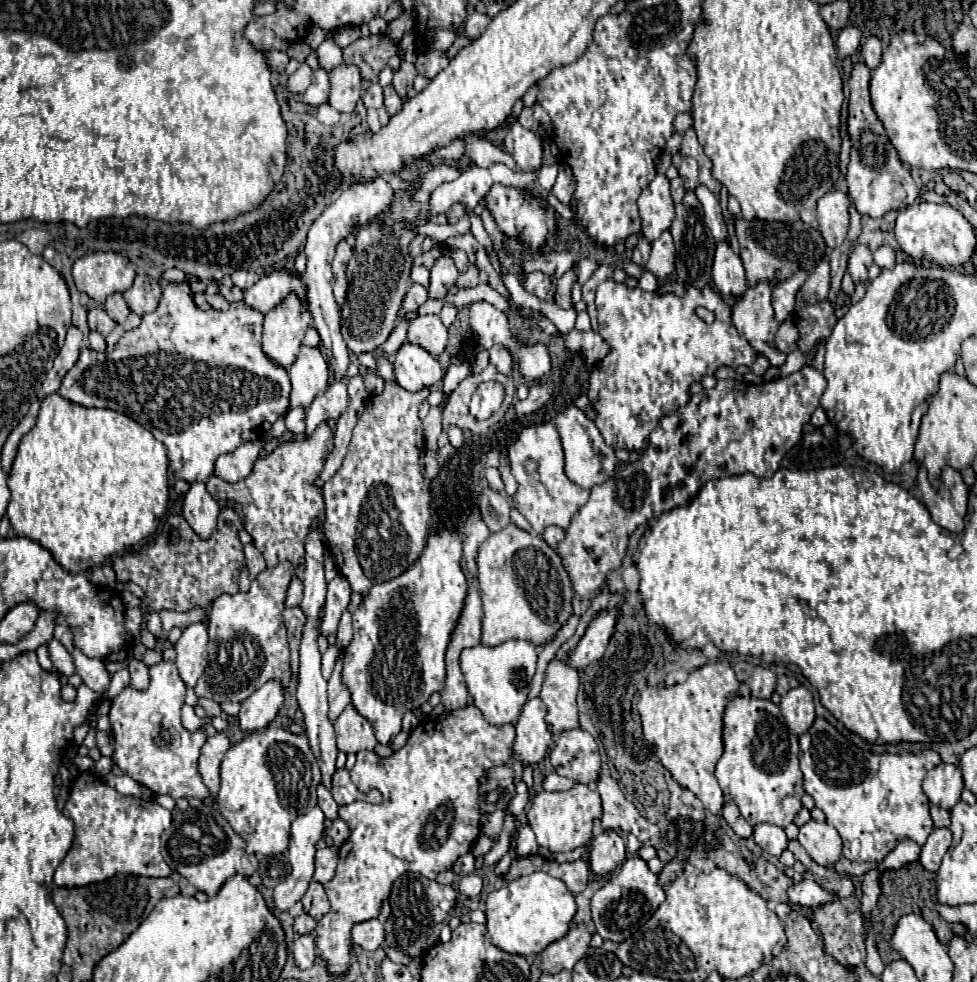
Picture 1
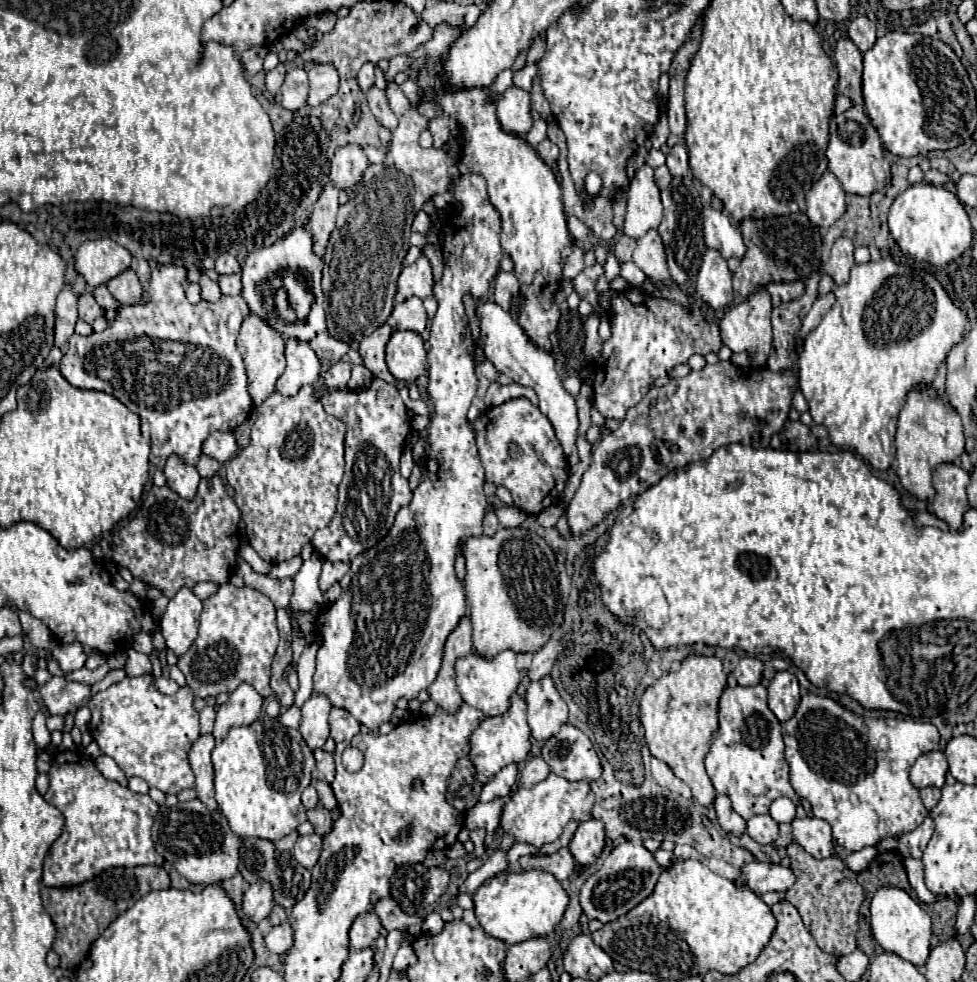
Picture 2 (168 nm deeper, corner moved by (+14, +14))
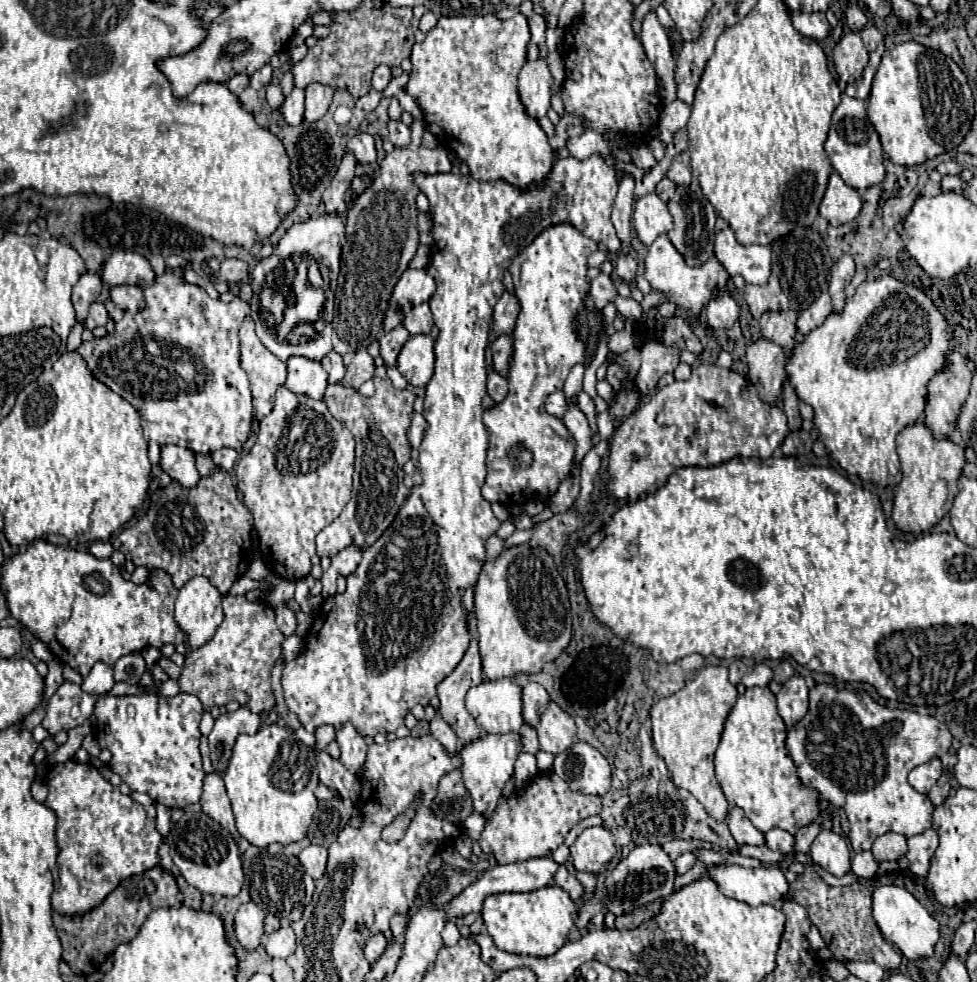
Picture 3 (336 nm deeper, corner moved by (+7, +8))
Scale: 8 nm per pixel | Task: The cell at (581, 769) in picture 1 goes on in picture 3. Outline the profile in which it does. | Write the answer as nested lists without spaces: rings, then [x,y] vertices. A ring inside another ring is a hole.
[[[575,743],[569,751],[555,757],[553,771],[567,781],[571,791],[605,795],[611,787],[611,767],[607,759],[589,743]]]

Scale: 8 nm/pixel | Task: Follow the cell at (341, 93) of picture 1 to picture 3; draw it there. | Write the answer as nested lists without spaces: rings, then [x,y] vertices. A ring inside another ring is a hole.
[[[311,83],[309,87],[305,87],[305,121],[319,121],[333,99],[333,89],[325,87],[321,83]]]

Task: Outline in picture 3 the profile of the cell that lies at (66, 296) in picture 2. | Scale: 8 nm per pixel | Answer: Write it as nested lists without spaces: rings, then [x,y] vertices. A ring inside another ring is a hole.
[[[97,271],[81,275],[81,279],[77,281],[77,285],[73,289],[73,307],[77,311],[77,321],[85,319],[87,309],[101,293],[101,287],[103,287],[103,281],[101,281],[101,275]]]

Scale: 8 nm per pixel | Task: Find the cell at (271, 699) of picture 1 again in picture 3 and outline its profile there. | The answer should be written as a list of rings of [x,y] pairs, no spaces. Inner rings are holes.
[[[239,707],[235,713],[225,713],[219,719],[215,719],[215,727],[209,733],[211,763],[215,773],[225,775],[235,739],[241,733],[255,735],[257,729],[259,729],[259,715],[253,715],[247,707]]]

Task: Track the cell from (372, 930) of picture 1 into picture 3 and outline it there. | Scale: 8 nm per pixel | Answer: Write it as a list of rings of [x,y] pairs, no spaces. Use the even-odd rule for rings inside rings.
[[[377,933],[377,935],[369,937],[367,943],[365,943],[365,959],[369,963],[375,963],[383,955],[385,947],[387,947],[387,939],[383,937],[383,933]]]

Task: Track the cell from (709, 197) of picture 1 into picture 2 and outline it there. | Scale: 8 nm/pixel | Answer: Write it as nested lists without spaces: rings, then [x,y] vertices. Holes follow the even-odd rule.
[[[708,203],[704,205],[702,219],[704,219],[704,241],[708,247],[718,249],[726,259],[730,257],[740,259],[742,253],[746,253],[742,235],[722,211],[714,211]]]

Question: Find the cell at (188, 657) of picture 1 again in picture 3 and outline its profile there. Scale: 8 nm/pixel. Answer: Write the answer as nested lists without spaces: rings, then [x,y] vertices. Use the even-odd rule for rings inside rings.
[[[201,575],[189,579],[179,589],[179,595],[175,599],[175,621],[187,633],[187,647],[189,649],[201,647],[205,641],[209,641],[215,635],[215,629],[223,621],[221,599],[223,599],[223,595],[215,589],[215,585],[211,585],[211,581],[207,577],[201,577]]]

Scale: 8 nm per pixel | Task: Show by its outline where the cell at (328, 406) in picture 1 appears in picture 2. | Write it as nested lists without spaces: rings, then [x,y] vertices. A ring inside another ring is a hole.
[[[334,363],[330,365],[330,369],[322,375],[322,385],[326,391],[336,391],[336,389],[344,389],[348,379],[350,379],[350,371],[352,371],[352,365],[350,363]]]

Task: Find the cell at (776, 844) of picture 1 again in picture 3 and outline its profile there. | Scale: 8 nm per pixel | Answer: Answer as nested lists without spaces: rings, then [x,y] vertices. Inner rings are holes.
[[[773,829],[765,833],[765,839],[767,839],[767,847],[771,847],[773,851],[779,851],[783,855],[793,855],[795,851],[795,837],[783,829]]]

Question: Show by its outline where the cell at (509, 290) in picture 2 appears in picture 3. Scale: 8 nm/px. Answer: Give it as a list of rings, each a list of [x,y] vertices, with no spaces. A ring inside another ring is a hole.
[[[503,293],[503,297],[497,301],[493,309],[493,331],[497,335],[511,335],[517,311],[517,297],[513,293]]]

